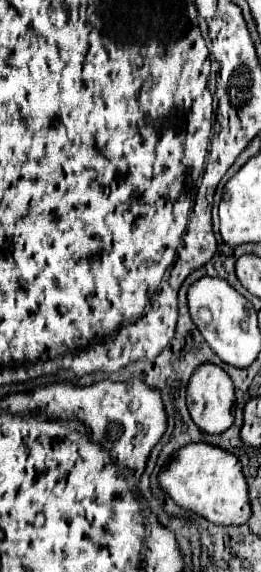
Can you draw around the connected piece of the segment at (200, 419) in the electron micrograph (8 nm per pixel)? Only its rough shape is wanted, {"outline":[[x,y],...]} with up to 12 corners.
{"outline":[[199,365],[187,383],[187,407],[205,433],[233,425],[229,375]]}

